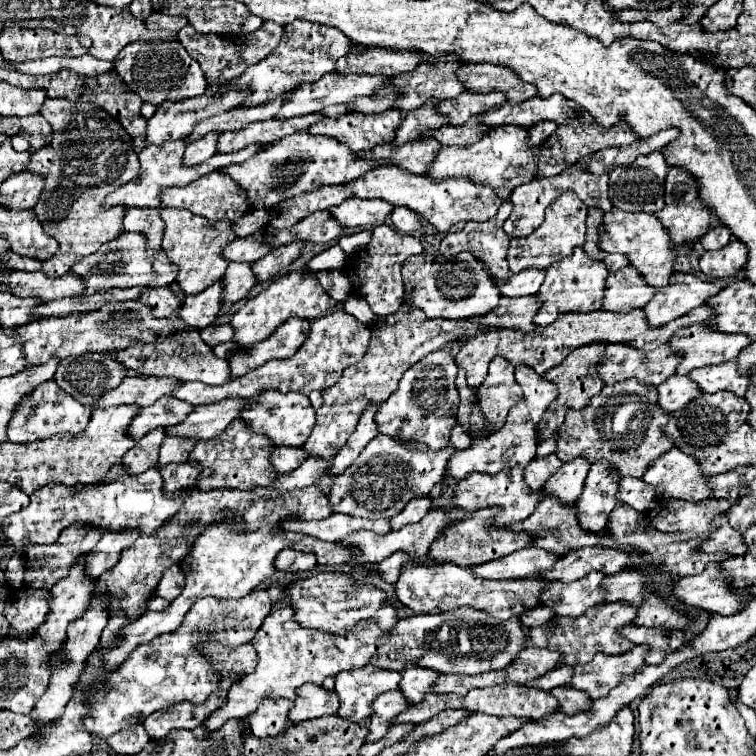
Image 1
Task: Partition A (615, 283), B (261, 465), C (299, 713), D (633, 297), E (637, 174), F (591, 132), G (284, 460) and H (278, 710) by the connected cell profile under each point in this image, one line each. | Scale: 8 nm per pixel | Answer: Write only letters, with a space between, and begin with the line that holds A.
A D
B
C
E
F
G
H

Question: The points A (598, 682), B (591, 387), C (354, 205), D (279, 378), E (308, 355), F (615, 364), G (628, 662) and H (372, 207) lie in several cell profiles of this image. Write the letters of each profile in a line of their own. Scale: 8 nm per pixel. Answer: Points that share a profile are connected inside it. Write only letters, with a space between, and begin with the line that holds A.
A G
B
C H
D E
F

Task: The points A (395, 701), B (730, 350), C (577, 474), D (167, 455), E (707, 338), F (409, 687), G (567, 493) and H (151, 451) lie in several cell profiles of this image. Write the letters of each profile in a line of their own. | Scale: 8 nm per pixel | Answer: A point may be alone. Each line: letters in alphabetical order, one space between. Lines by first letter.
A
B E
C G
D
F
H

